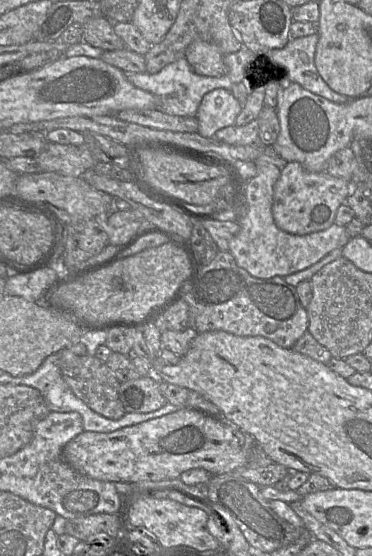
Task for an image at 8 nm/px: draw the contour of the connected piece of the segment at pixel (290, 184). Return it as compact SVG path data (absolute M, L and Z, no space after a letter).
M287 162L273 187L272 215L276 226L294 235L306 235L329 228L335 223L338 207L352 190L350 181L326 171L310 172L298 162Z

